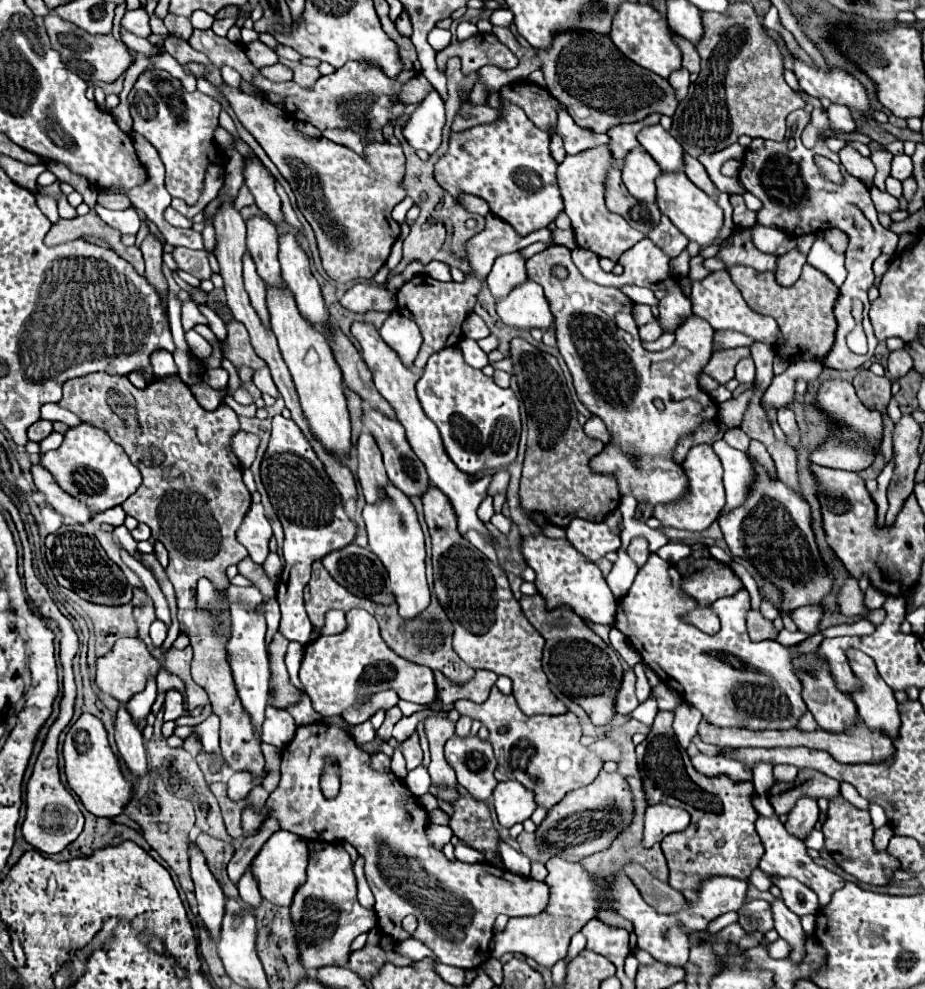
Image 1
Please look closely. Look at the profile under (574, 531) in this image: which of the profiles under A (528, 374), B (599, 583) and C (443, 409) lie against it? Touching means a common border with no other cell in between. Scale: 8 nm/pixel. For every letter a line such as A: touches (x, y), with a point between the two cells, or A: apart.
A: touches (583, 518)
B: touches (578, 550)
C: apart

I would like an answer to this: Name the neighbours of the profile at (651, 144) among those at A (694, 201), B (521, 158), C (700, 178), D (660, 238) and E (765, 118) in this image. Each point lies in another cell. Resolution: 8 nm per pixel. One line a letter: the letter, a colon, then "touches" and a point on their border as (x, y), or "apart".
A: touches (672, 171)
B: apart
C: touches (683, 161)
D: apart
E: touches (676, 140)

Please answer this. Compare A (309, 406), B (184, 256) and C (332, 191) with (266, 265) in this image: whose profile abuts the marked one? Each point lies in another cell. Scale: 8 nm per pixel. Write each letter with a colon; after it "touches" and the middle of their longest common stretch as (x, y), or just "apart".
A: touches (275, 285)
B: apart
C: apart

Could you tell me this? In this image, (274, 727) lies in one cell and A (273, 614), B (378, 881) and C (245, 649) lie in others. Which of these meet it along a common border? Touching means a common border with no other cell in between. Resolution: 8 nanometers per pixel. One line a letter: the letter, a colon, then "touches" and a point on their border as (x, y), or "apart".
A: apart
B: touches (291, 739)
C: touches (263, 719)

